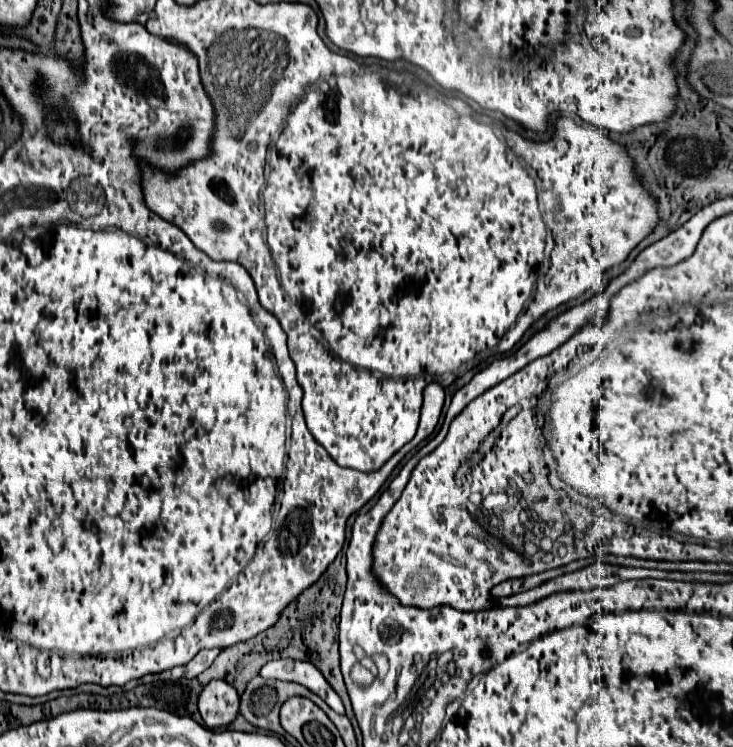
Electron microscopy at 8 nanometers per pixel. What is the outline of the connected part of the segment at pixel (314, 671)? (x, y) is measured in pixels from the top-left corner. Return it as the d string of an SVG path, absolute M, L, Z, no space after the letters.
M277 659L277 661L269 661L261 669L259 675L265 677L265 679L281 679L281 681L301 683L303 687L307 687L309 691L319 695L333 711L345 715L345 707L343 707L339 695L327 683L323 673L313 663L309 663L309 661L301 661L301 659Z

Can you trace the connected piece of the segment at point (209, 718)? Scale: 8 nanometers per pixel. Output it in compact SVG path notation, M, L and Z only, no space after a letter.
M211 681L199 699L199 713L209 729L231 725L239 715L239 693L233 685Z

